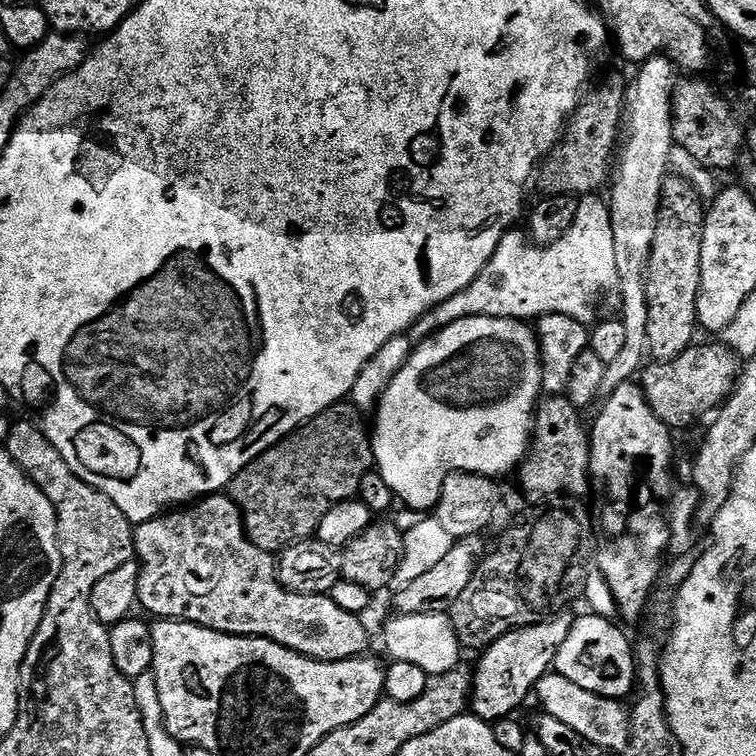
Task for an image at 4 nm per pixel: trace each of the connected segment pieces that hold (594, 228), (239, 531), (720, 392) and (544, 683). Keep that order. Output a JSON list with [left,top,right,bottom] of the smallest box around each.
[[408,194,618,344],[134,494,368,660],[638,343,742,429],[535,670,632,754]]

